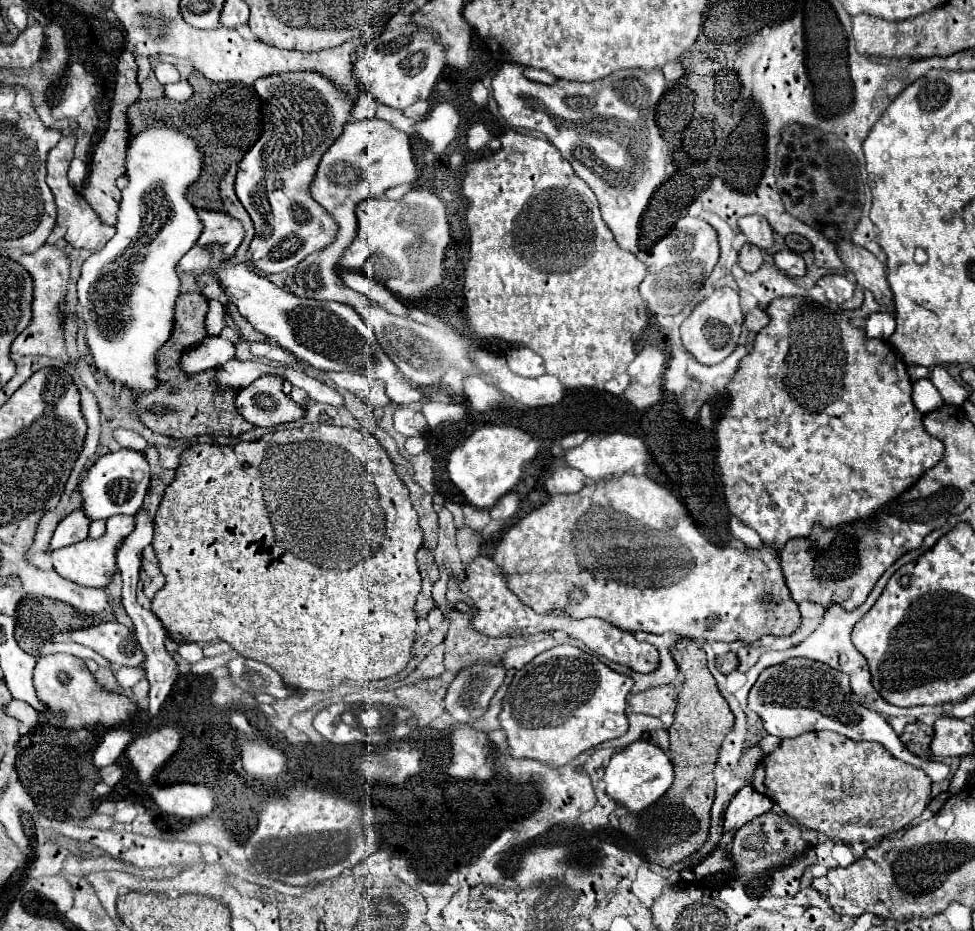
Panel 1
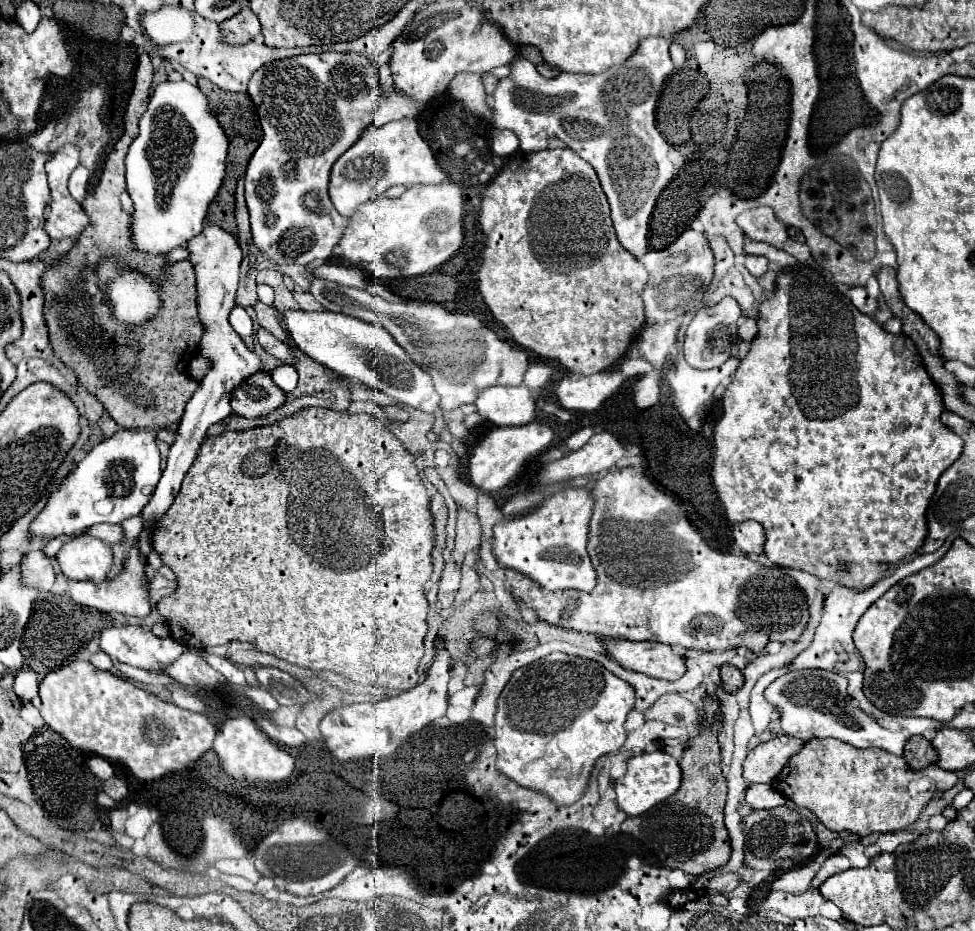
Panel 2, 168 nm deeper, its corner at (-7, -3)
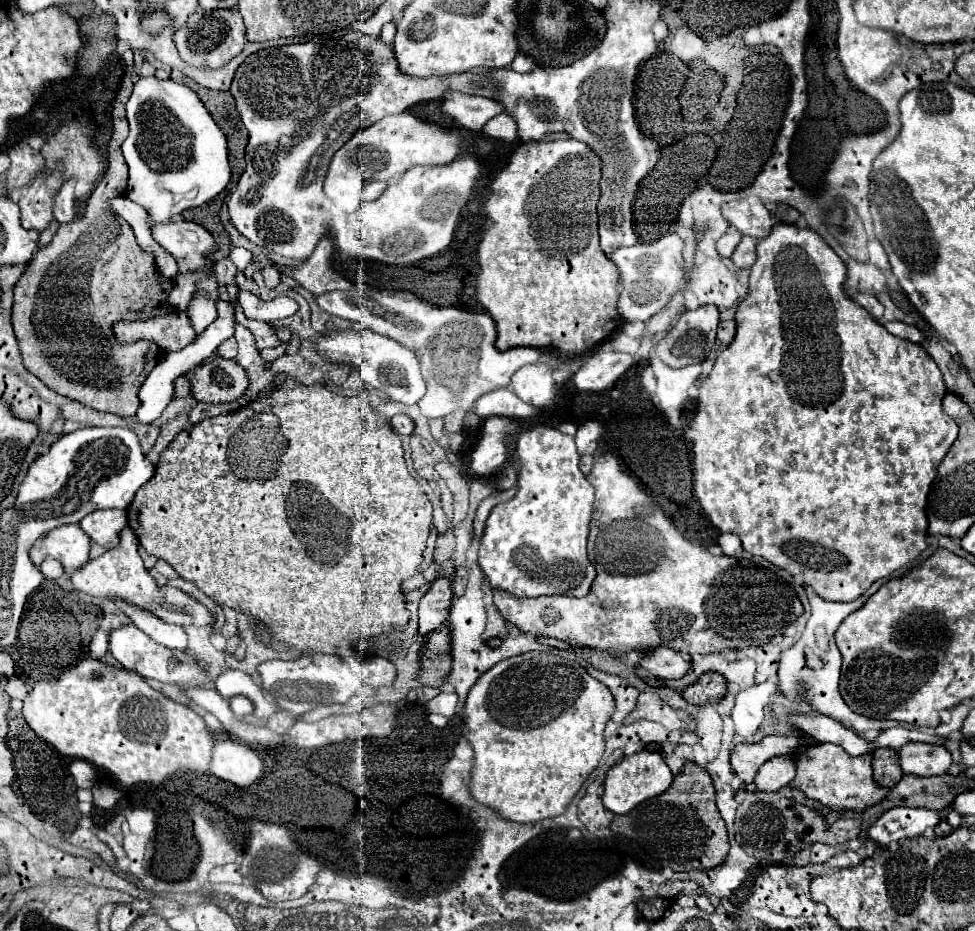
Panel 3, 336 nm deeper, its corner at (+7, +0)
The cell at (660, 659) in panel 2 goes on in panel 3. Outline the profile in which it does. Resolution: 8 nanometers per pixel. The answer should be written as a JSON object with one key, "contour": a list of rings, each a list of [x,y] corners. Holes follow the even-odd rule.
{"contour":[[[652,649],[640,657],[640,667],[656,679],[680,679],[688,673],[690,661],[674,649]]]}

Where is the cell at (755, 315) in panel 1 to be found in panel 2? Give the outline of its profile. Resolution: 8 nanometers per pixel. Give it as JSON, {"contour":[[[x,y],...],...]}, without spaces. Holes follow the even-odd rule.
{"contour":[[[744,318],[738,326],[738,336],[742,340],[754,340],[758,334],[758,320],[756,318]]]}

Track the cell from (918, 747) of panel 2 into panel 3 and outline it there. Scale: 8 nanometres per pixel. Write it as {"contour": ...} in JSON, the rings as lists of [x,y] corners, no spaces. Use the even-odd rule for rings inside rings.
{"contour":[[[876,749],[872,753],[874,761],[872,761],[872,767],[874,767],[874,781],[878,781],[878,785],[882,787],[894,787],[900,779],[902,779],[902,773],[900,773],[900,765],[896,761],[896,751],[892,749]]]}

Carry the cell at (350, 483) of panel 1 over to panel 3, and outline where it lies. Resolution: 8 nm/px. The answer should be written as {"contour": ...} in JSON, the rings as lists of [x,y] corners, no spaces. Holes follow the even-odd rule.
{"contour":[[[278,375],[278,381],[280,383],[274,389],[266,389],[256,399],[248,401],[246,407],[240,407],[234,413],[222,413],[214,419],[204,419],[190,429],[180,431],[174,441],[162,451],[150,481],[142,485],[134,495],[128,507],[128,525],[138,535],[138,541],[146,549],[146,553],[168,561],[180,573],[180,577],[194,581],[216,603],[228,605],[232,609],[242,609],[254,621],[264,623],[266,631],[272,635],[270,641],[276,647],[294,647],[300,653],[338,653],[338,647],[346,647],[350,645],[350,641],[370,639],[382,635],[390,627],[406,625],[408,611],[404,609],[400,583],[404,579],[410,579],[422,563],[422,553],[426,549],[426,539],[432,525],[432,503],[428,501],[416,479],[408,473],[400,435],[394,433],[388,417],[374,413],[370,401],[362,397],[342,397],[338,393],[332,393],[324,383],[306,387],[294,381],[294,377],[290,375]]]}

